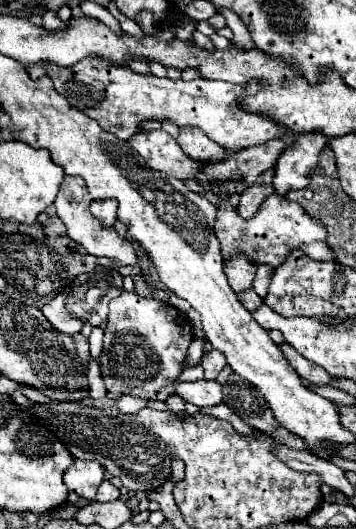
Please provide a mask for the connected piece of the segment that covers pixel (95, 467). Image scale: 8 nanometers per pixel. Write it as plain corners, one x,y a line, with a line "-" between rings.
74,461
74,465
64,473
64,483
70,491
80,497
94,501
100,483
104,481
104,469
96,461

